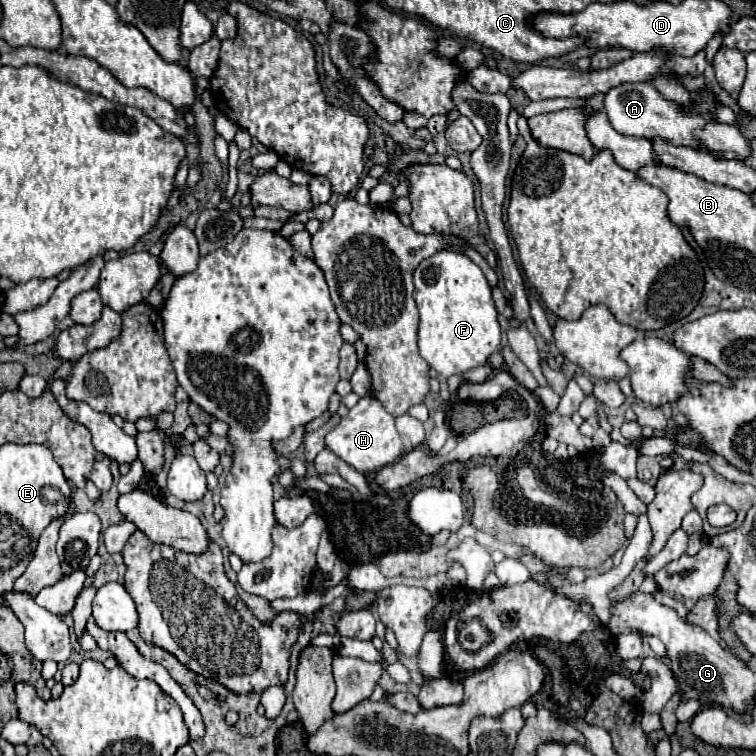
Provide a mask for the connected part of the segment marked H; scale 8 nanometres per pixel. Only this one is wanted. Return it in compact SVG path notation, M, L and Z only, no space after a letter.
M372 396L360 398L360 402L350 408L348 416L342 418L340 424L326 434L326 446L352 468L364 474L376 472L402 456L402 438L394 426L394 416L388 414L384 406Z

